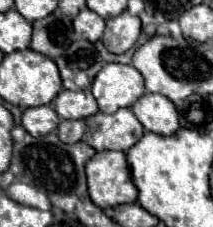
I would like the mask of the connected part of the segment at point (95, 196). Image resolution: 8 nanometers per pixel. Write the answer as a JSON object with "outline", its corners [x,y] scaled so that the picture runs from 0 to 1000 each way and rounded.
{"outline":[[[577,665],[446,674],[399,736],[418,868],[493,921],[568,894],[624,894],[643,877],[643,824],[615,797],[606,727]]]}

